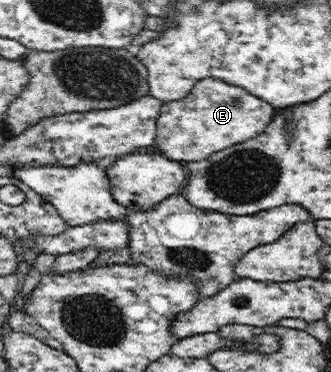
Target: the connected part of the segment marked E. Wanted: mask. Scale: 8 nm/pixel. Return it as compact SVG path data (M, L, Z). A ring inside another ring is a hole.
M207 77L196 82L182 100L167 102L157 119L155 145L174 161L191 162L260 135L273 118L275 108L269 102L219 78Z

